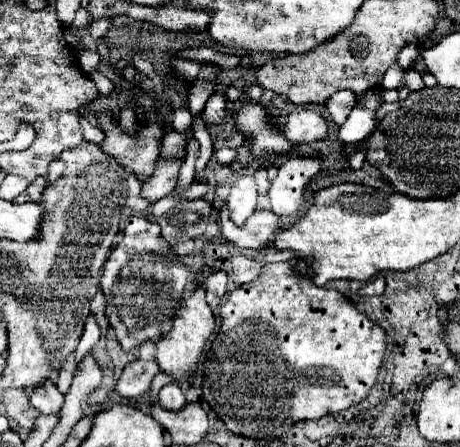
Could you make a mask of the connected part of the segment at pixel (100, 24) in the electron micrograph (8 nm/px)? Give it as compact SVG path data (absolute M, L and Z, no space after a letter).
M103 17L103 21L99 19L99 21L93 21L93 23L89 25L89 33L91 33L93 37L105 37L107 31L111 29L111 25L113 25L113 19Z

